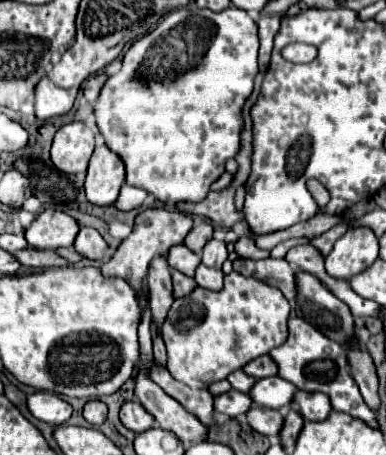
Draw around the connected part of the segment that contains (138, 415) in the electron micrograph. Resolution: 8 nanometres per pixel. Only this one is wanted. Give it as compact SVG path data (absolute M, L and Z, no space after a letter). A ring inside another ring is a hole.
M130 401L122 405L120 421L134 433L142 433L154 427L154 417L150 417L150 413L146 413L146 409L138 401Z

